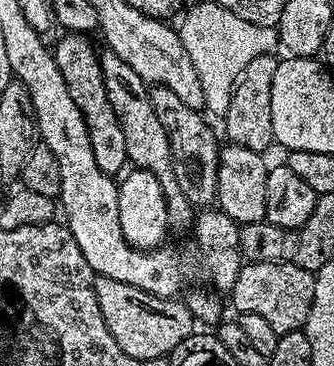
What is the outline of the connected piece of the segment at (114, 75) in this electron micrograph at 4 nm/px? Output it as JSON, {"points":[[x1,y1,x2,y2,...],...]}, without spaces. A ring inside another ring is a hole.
{"points":[[108,48,103,49,98,55,100,68,104,76,104,88,108,88,108,104,112,104,112,112,116,112,116,120,120,120,120,132,124,132,124,148,126,160,131,167,152,172,156,180,160,180,160,188,164,191,164,204,168,208,168,220,176,231,191,225,196,218,196,208,180,192,180,183,176,180,176,172,172,164,172,152,168,144,168,132,160,124,160,119,152,109,152,100,148,83,140,76,136,76,125,60,120,60,116,52]]}

